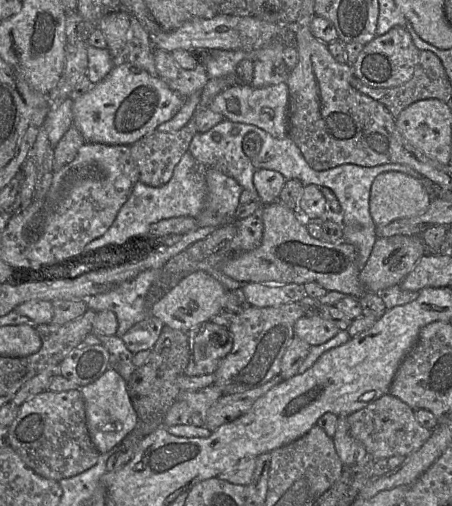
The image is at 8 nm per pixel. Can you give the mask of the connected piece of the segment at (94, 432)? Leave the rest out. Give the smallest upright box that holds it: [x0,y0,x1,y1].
[80,368,139,454]

